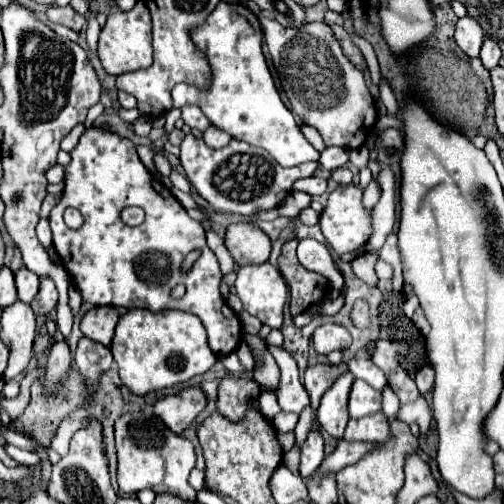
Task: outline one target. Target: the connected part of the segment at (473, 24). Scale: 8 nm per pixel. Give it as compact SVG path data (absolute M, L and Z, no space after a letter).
M471 16L459 18L457 30L455 30L455 42L469 58L477 58L479 56L483 38L485 38L483 28L479 26L479 22L475 18L471 18Z

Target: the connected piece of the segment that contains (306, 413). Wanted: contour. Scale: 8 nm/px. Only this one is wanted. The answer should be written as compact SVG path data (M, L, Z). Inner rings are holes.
M307 406L307 410L303 410L303 414L299 416L299 422L297 422L297 428L295 428L295 444L297 446L301 446L303 440L307 438L307 434L311 432L313 420L315 420L315 410L311 406Z

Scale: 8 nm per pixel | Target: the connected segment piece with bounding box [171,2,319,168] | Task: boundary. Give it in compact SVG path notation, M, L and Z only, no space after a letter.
M219 2L209 18L199 26L199 30L193 32L195 44L207 54L211 68L215 70L213 86L203 92L189 84L177 84L171 92L173 106L199 106L213 126L221 128L237 140L267 150L283 168L319 160L319 152L305 140L293 114L279 98L265 56L261 52L261 38L263 32L259 20L247 6Z

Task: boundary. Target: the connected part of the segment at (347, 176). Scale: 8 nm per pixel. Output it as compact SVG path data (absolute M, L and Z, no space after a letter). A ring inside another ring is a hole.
M337 168L337 170L333 170L331 172L331 180L335 180L339 186L343 186L343 184L351 184L353 182L353 172L349 170L349 168Z

